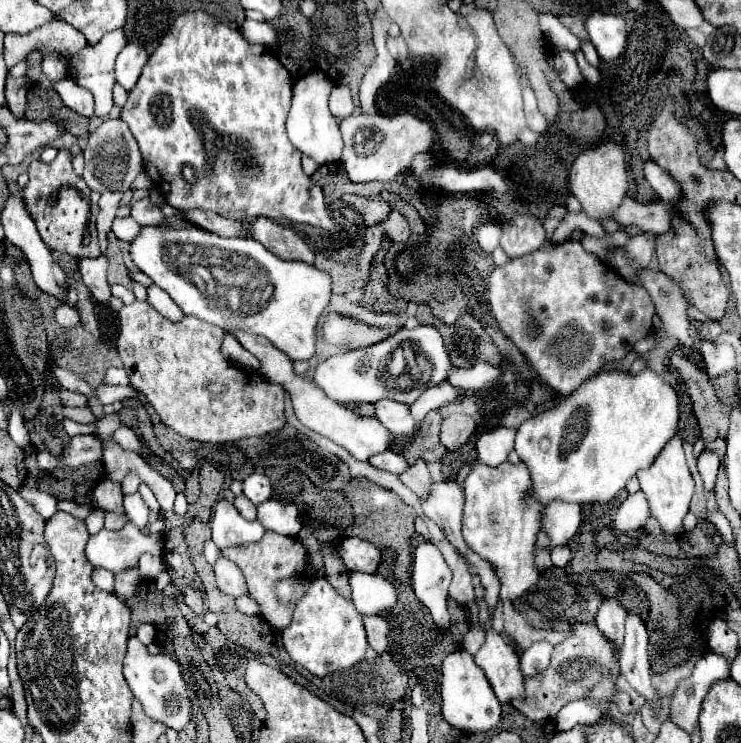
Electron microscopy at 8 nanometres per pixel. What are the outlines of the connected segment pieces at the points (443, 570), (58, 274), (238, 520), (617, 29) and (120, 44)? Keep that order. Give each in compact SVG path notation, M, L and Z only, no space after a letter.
M430 541L420 543L414 549L412 587L416 597L428 607L432 619L442 629L448 629L450 625L450 615L446 609L450 579L452 571L444 561L440 549Z
M20 191L8 195L8 201L6 201L4 209L2 209L2 227L4 227L6 239L24 251L24 255L26 255L30 267L32 267L34 283L36 283L42 291L46 291L46 293L50 293L50 295L64 297L64 293L66 293L66 291L64 291L64 271L60 269L58 263L54 263L50 249L44 245L40 233L36 231L36 225L34 225L32 217L28 215L28 211L26 211L26 207L24 207L22 193L20 193Z
M220 499L212 513L212 541L216 547L226 549L232 545L244 545L260 541L264 527L258 521L246 521L232 503Z
M596 11L586 17L584 27L602 61L612 61L622 53L626 45L626 23L620 15L610 11Z
M122 29L106 33L96 45L86 45L78 55L70 59L70 73L74 83L86 87L96 99L96 115L104 117L112 109L114 61L124 49L126 39Z

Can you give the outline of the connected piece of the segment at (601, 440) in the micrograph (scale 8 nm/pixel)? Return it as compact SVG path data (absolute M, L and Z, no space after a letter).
M604 369L588 381L582 381L570 397L556 407L526 419L516 431L516 453L530 471L530 497L548 505L552 501L604 505L626 487L640 471L648 469L660 455L660 449L678 433L678 391L656 371L642 369L636 375Z

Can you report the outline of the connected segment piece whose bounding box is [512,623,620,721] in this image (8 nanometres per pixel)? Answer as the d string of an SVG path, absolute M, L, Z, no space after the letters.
M574 623L574 629L568 631L568 637L554 647L552 661L544 677L526 679L526 699L512 701L512 705L532 721L550 719L570 701L588 697L588 693L592 693L596 687L596 681L600 681L608 669L616 669L616 673L612 673L612 679L616 681L620 675L616 655L616 645L612 645L612 641L608 641L608 637L596 629L596 623Z

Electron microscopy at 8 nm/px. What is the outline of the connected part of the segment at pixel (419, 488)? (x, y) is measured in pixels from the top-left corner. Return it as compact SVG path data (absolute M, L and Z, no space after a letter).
M418 461L416 465L410 465L410 469L400 475L400 481L404 485L408 485L416 495L428 495L428 489L434 483L424 461Z

